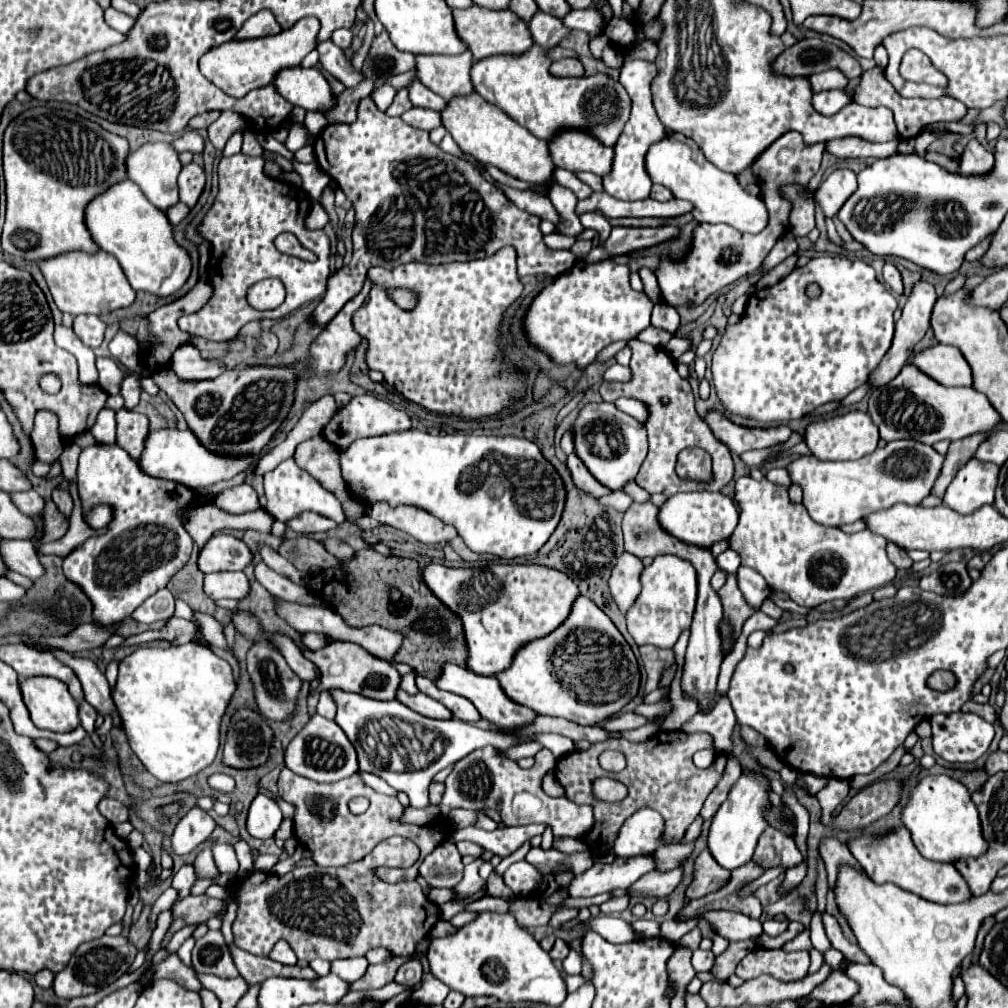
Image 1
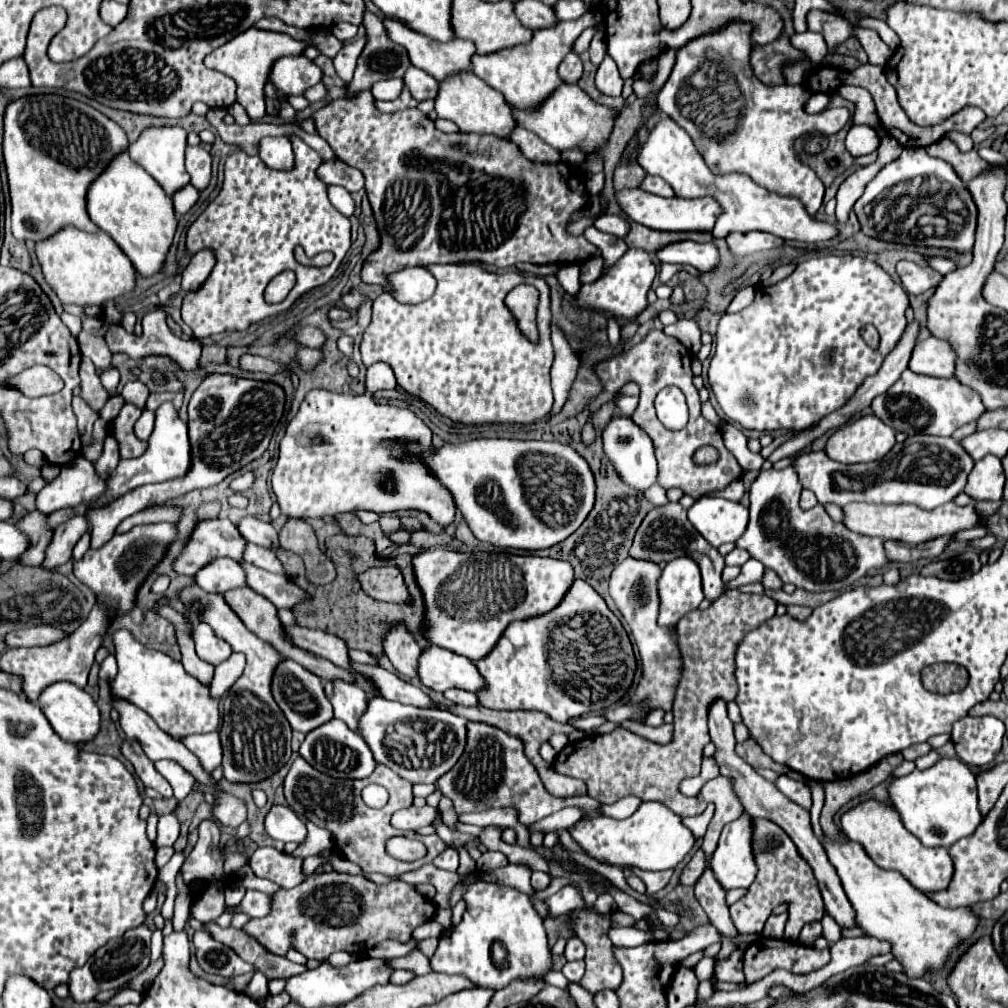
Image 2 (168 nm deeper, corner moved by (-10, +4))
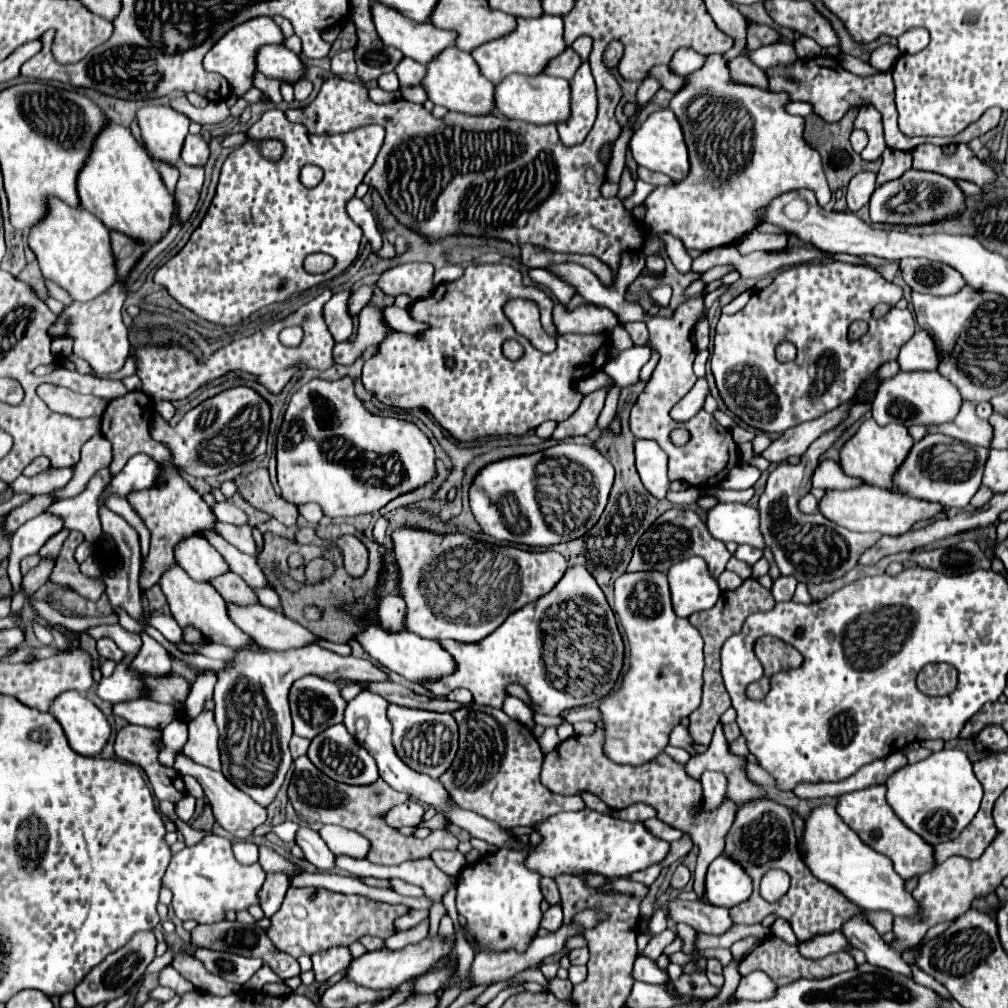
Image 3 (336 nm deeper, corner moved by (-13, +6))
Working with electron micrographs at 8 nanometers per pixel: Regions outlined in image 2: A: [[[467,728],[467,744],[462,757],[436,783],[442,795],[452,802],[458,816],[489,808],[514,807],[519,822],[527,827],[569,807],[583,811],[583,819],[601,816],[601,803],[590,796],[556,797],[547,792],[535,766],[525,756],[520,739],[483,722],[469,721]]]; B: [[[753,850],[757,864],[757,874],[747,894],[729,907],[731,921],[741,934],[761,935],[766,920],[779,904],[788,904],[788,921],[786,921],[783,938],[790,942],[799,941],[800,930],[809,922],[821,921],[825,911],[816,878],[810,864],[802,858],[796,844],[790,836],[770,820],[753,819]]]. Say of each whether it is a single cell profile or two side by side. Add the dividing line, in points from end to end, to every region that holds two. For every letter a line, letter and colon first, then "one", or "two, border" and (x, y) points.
A: one
B: one

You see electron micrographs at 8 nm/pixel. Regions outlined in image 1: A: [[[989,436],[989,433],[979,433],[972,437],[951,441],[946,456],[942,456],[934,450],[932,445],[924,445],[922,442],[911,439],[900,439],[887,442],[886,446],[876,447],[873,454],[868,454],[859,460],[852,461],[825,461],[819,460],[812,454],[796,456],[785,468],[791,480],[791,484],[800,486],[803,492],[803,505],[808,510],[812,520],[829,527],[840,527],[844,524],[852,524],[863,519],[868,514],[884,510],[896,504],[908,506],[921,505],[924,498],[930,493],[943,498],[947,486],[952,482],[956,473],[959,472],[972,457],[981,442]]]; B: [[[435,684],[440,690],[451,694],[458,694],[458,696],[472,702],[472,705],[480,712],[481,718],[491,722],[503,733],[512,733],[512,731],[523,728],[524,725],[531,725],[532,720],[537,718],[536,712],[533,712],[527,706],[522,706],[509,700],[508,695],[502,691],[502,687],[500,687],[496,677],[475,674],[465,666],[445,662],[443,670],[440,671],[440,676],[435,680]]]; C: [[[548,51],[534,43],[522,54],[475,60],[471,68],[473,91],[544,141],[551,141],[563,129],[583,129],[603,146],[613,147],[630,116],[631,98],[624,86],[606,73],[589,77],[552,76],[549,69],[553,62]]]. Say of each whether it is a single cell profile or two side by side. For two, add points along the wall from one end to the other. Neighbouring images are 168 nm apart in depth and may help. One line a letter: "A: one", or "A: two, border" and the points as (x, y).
A: two, border (945, 456), (940, 472), (932, 486), (932, 492)
B: one
C: one

